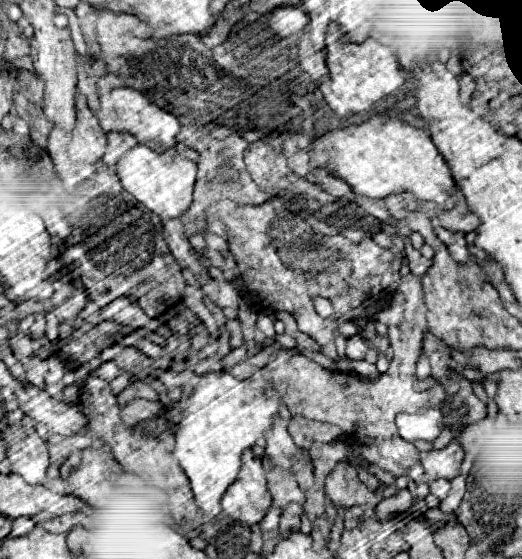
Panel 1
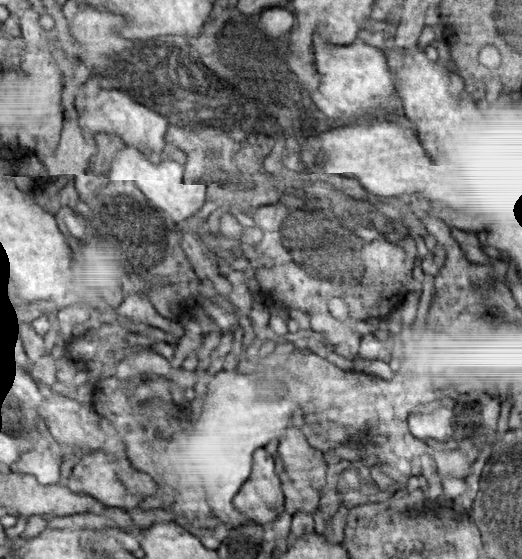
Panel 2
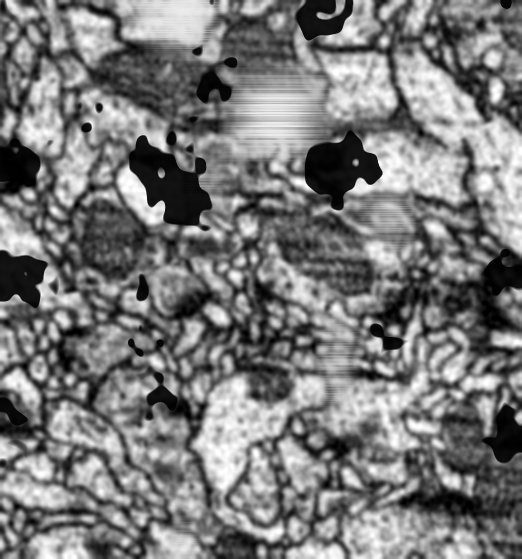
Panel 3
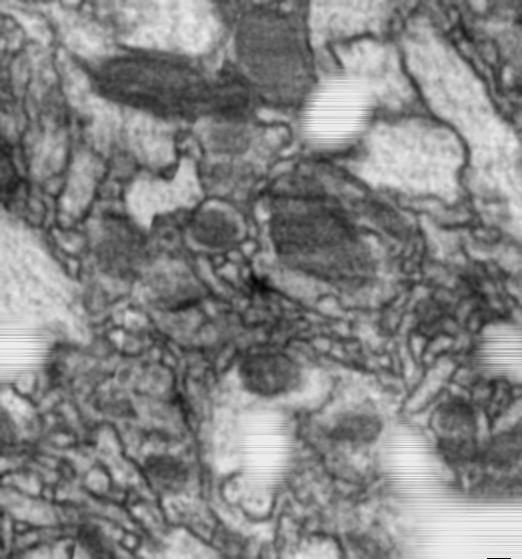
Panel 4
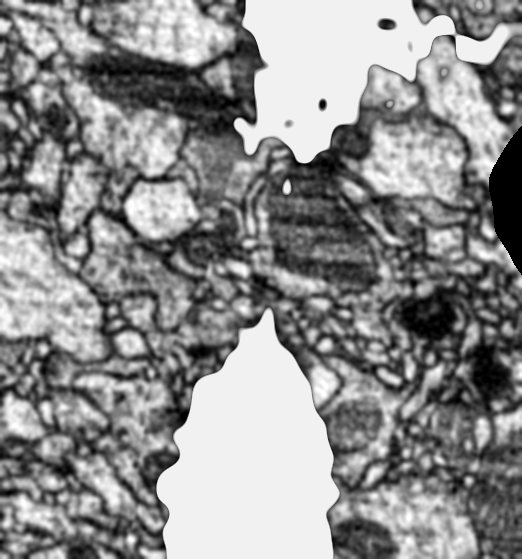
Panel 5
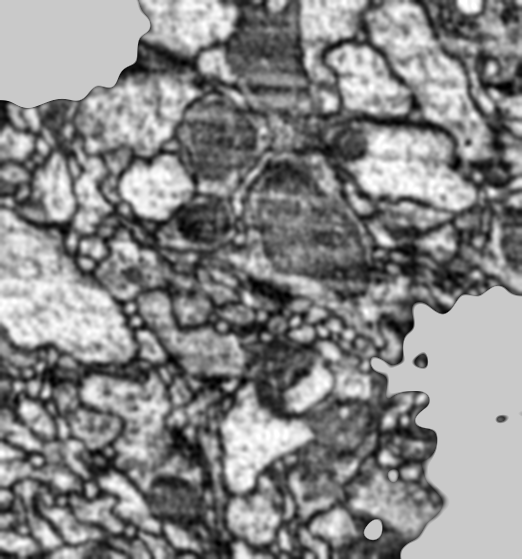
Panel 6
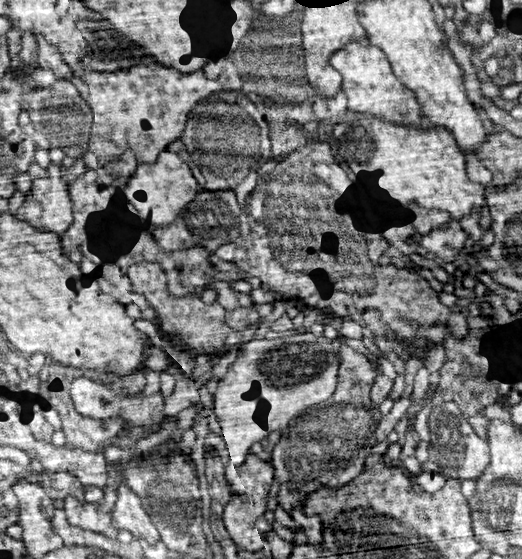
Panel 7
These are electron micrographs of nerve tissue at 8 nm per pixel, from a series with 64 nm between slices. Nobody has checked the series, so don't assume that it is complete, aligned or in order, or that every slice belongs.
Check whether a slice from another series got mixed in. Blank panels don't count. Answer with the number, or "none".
none

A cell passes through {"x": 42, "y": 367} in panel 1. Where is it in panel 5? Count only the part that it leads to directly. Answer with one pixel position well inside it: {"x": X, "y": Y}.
{"x": 26, "y": 384}

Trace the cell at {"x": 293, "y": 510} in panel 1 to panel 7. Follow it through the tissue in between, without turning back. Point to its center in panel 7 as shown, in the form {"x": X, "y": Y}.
{"x": 280, "y": 549}

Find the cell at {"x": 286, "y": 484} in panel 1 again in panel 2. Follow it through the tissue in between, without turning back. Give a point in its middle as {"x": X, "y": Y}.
{"x": 309, "y": 500}

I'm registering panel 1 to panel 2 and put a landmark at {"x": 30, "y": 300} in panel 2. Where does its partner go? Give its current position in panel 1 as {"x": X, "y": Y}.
{"x": 17, "y": 301}

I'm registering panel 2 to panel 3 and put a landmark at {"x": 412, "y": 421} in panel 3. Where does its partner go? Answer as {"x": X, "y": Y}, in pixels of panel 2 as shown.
{"x": 416, "y": 424}

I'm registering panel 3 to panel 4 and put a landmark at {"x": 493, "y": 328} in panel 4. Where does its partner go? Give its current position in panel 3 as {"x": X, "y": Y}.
{"x": 499, "y": 334}

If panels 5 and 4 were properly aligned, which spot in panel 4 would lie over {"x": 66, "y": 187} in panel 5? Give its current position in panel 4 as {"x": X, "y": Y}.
{"x": 66, "y": 185}

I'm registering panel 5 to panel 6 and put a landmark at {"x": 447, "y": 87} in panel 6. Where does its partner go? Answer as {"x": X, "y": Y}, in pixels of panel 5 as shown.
{"x": 458, "y": 87}

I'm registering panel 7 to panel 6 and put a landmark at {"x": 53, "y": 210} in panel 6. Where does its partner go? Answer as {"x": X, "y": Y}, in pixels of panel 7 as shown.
{"x": 50, "y": 211}

